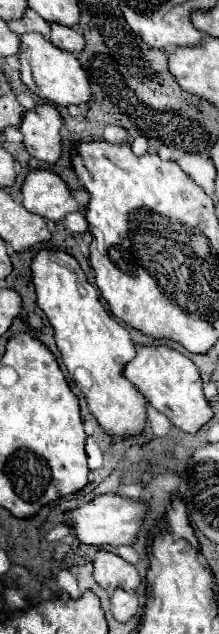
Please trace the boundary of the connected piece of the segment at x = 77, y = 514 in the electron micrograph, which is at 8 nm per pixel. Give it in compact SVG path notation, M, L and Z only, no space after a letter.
M108 493L108 495L94 497L92 501L80 505L76 509L64 511L64 517L66 517L66 523L74 529L80 543L98 545L98 547L102 547L102 545L116 547L116 545L132 545L134 543L136 533L138 533L138 529L142 525L144 513L146 513L144 503L124 499L124 497L118 497L114 493Z

